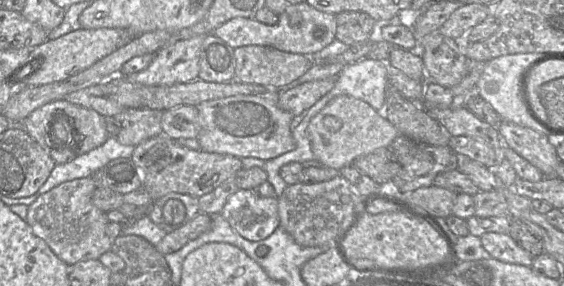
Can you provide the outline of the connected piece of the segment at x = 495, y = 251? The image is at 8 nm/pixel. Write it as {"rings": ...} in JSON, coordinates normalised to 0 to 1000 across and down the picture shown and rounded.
{"rings":[[[863,811],[851,829],[851,843],[856,867],[876,906],[934,934],[943,927],[947,899],[897,815]]]}

